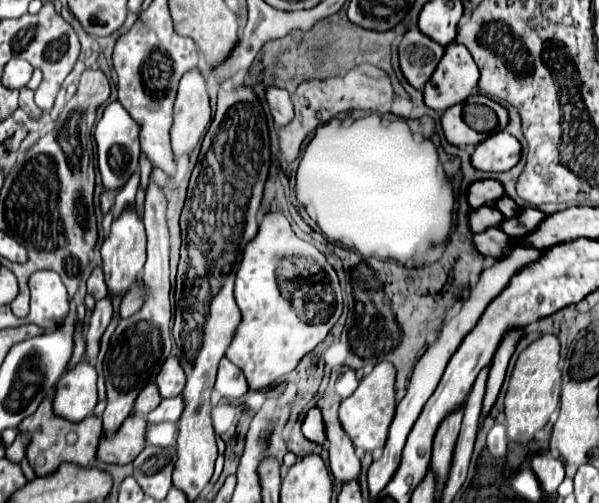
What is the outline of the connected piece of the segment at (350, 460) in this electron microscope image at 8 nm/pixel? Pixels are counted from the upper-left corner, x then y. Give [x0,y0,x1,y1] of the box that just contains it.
[323,414,361,486]

